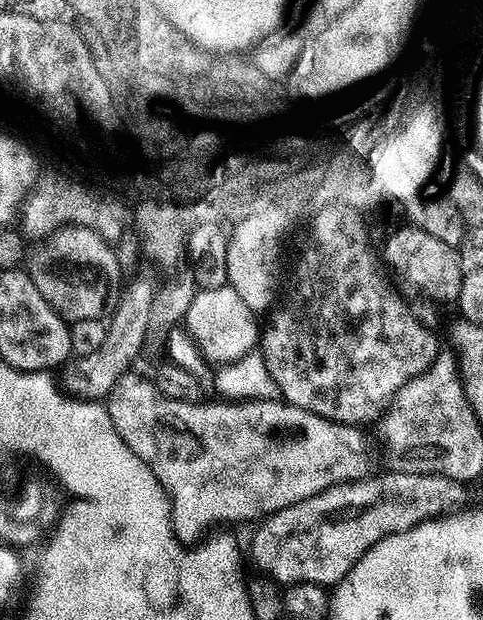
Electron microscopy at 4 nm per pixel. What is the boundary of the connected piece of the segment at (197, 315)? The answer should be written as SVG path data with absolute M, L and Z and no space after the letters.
M231 288L221 292L197 291L188 311L183 313L182 320L200 355L212 366L236 364L239 360L245 360L251 352L257 351L262 340L261 325L256 325L257 317Z

